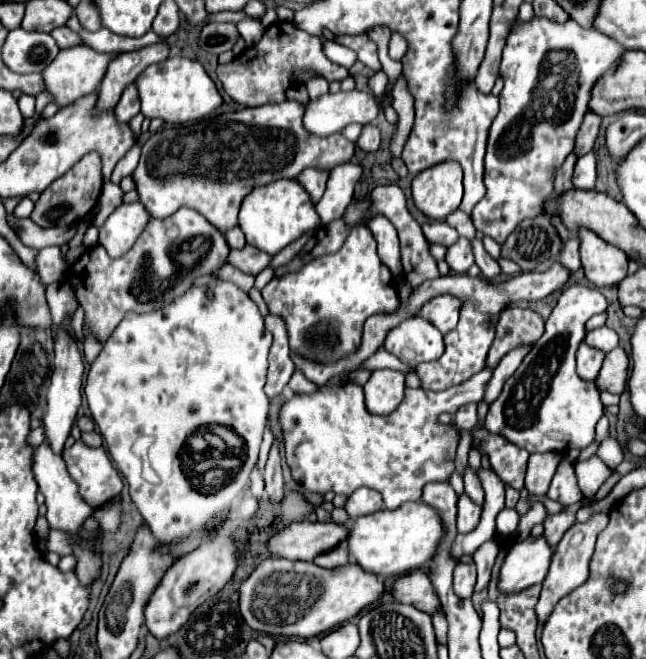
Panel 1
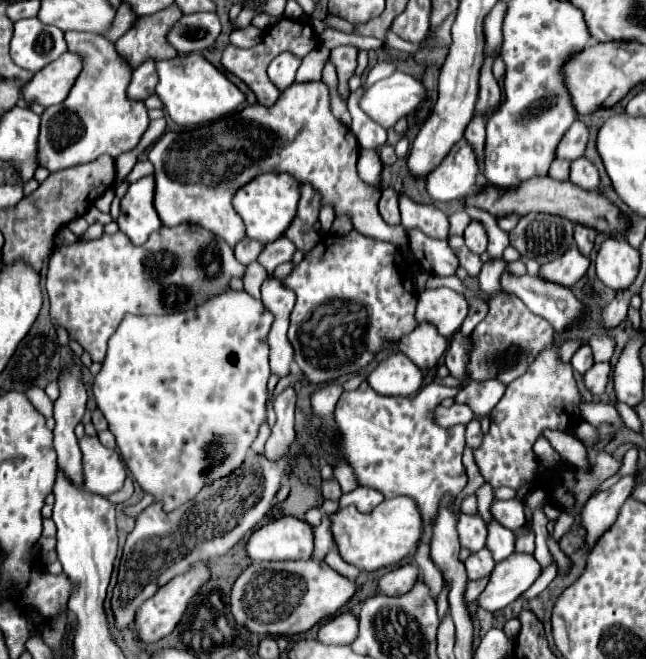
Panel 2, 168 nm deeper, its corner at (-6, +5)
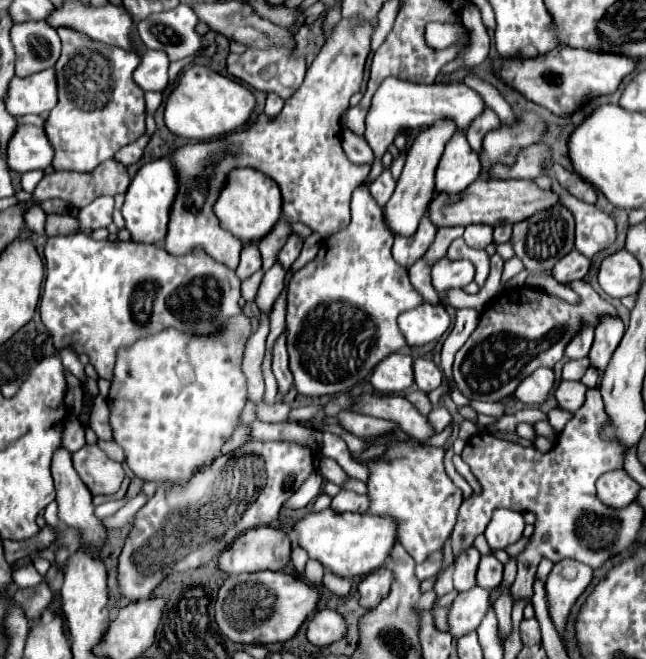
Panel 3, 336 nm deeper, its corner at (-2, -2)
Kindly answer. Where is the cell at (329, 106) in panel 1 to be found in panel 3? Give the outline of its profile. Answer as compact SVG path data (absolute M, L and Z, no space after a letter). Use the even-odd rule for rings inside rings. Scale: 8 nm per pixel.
M396 77L384 79L382 85L380 85L380 89L376 91L374 99L372 99L372 107L370 107L368 117L366 117L366 133L364 133L364 139L372 147L372 151L375 154L375 161L365 182L372 183L382 173L384 170L381 163L382 155L392 145L396 133L402 127L410 127L410 129L430 127L438 119L450 119L450 121L456 123L456 129L458 131L466 131L468 125L480 113L484 113L484 109L486 109L486 105L484 105L482 97L474 89L466 87L464 83L432 83L432 85L420 85L420 83L400 81Z

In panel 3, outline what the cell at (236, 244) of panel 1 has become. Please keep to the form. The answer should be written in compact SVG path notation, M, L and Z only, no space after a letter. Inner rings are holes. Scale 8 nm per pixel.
M246 245L242 249L242 255L240 255L240 265L236 269L236 275L240 281L248 279L250 275L254 275L258 269L262 267L262 257L260 257L260 251L256 245Z

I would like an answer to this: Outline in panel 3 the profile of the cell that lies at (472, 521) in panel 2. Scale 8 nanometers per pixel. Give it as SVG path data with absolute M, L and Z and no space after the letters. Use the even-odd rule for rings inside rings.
M476 547L466 549L456 559L456 571L454 571L454 589L458 593L464 593L472 587L476 587L476 565L480 563L480 553Z

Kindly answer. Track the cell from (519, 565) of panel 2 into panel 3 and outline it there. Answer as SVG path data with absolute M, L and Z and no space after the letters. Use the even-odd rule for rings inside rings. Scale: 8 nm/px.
M474 587L466 593L460 593L452 605L450 605L450 613L448 613L448 631L452 637L462 637L470 631L476 631L476 627L480 625L480 621L484 619L490 603L490 589L482 589L482 587Z

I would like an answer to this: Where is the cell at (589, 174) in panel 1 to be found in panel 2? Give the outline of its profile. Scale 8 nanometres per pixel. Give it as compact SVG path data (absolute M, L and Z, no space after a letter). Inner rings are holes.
M584 156L576 158L572 162L572 166L570 166L570 180L576 186L584 188L584 190L594 190L598 186L598 182L600 182L596 166L588 158L584 158Z

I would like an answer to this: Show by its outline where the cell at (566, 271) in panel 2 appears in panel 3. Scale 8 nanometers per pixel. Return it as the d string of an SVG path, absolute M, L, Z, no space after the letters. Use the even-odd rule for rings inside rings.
M570 251L568 255L564 255L556 267L554 267L554 279L556 281L576 281L576 279L582 279L586 273L588 273L588 267L590 267L590 259L584 257L580 251Z

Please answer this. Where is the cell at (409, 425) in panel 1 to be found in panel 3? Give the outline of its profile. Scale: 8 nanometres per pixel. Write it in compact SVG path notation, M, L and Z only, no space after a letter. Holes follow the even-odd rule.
M390 441L388 447L390 449L380 461L368 463L368 495L372 499L370 513L396 519L400 545L416 563L422 563L430 553L442 551L446 539L450 537L462 505L462 491L444 471L442 447L420 447L416 441Z

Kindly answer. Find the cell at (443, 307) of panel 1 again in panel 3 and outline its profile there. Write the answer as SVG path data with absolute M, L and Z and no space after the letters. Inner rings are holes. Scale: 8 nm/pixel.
M424 303L416 309L404 311L398 317L398 327L410 347L422 347L444 335L450 327L450 317L444 305Z

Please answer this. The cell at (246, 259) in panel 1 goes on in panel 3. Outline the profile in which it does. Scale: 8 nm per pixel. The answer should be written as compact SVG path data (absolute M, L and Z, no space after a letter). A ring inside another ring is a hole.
M292 233L292 237L288 237L286 245L282 247L282 251L278 255L278 261L282 263L284 269L290 269L290 265L298 259L300 249L302 249L302 243L304 243L304 239L298 233Z

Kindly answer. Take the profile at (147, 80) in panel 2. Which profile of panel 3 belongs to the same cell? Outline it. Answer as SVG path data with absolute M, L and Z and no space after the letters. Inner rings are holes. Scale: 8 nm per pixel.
M146 49L142 61L134 71L134 81L144 91L164 91L168 85L168 55Z

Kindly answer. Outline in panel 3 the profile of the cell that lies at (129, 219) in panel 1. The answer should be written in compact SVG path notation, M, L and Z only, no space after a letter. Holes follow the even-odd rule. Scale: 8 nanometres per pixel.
M160 157L150 163L144 163L134 175L126 201L122 207L122 215L126 219L126 229L136 243L162 243L164 233L168 231L168 209L176 199L176 167L170 157Z

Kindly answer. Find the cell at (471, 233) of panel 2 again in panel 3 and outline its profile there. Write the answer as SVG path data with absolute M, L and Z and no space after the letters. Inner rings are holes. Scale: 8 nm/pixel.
M468 225L464 231L466 245L474 249L486 249L492 243L492 227L490 225Z

